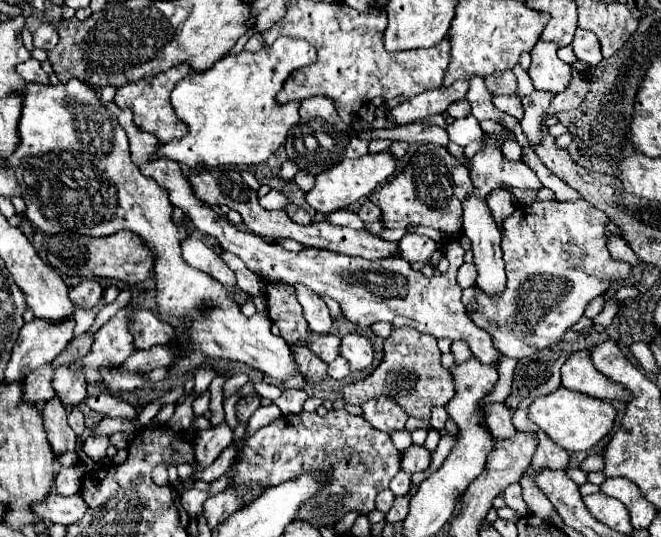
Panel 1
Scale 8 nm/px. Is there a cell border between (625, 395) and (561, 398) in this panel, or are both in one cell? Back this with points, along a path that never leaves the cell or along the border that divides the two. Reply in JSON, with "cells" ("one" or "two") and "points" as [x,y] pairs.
{"cells":"two","points":[[561,385],[569,390],[573,390],[573,392],[582,392],[587,394],[587,396],[610,402]]}

